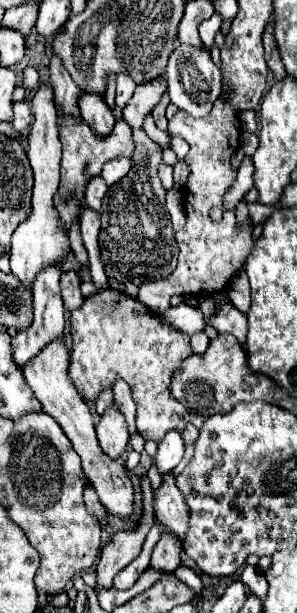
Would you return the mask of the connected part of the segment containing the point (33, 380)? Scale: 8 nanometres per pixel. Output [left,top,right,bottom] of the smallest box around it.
[22,341,134,515]

